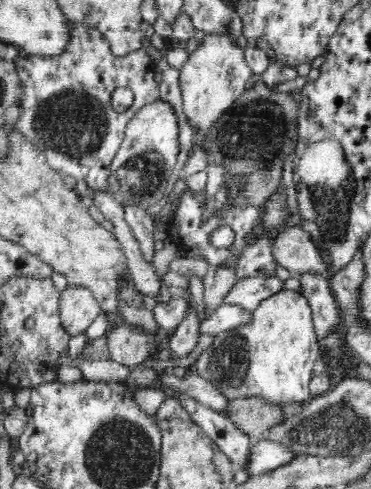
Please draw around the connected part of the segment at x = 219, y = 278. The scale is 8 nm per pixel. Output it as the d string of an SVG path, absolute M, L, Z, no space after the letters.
M211 268L203 278L203 316L202 322L207 322L215 312L227 304L227 296L236 284L236 278L230 268Z

